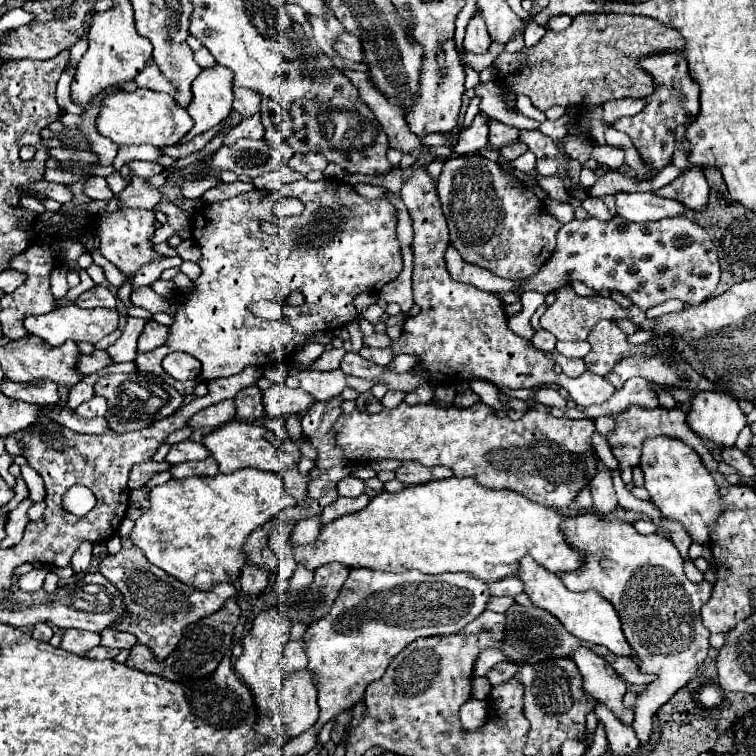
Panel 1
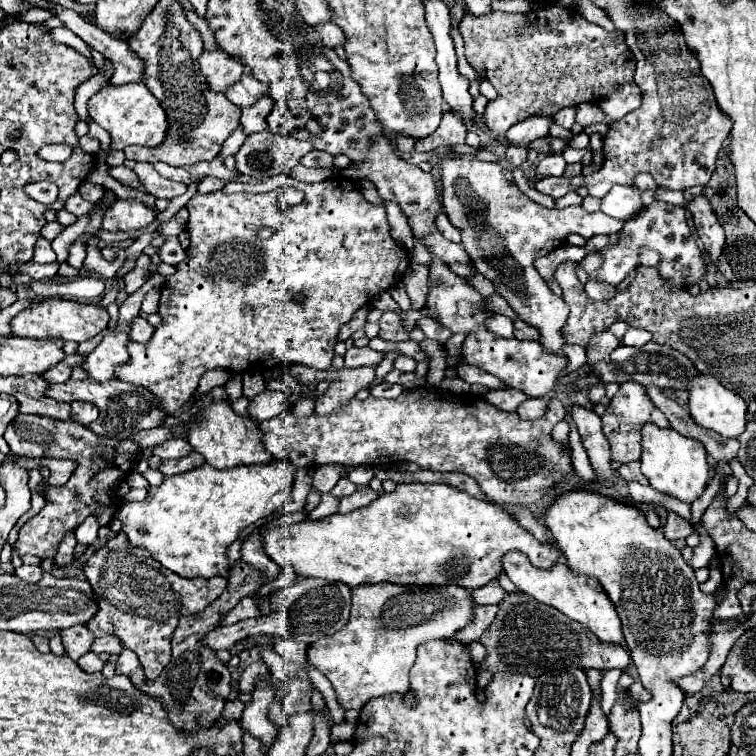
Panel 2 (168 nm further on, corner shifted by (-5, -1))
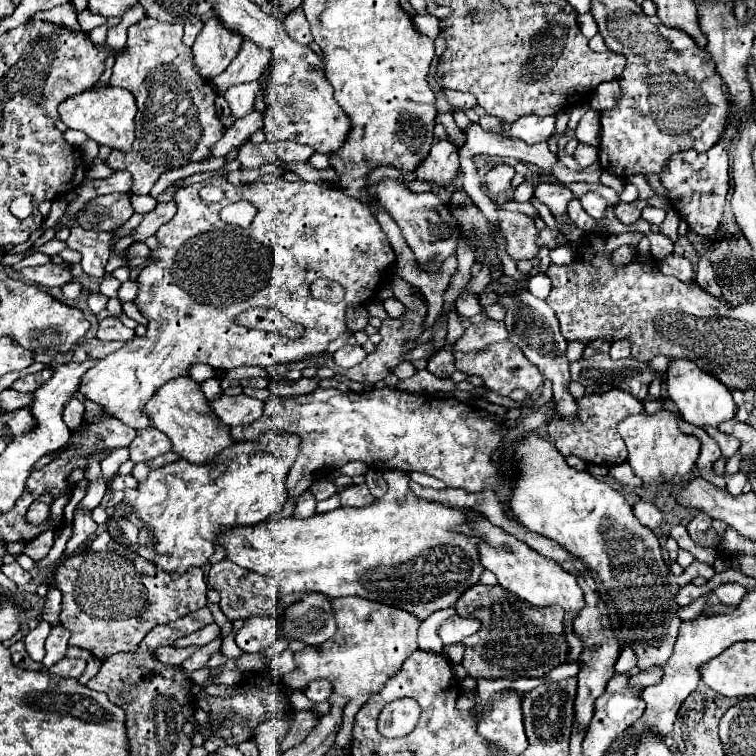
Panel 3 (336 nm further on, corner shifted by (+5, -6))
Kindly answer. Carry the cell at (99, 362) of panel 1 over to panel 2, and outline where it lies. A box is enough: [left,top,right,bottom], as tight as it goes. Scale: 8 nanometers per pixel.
[43,354,85,382]

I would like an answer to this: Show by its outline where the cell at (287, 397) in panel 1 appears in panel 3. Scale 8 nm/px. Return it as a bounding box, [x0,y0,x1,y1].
[211,393,263,427]

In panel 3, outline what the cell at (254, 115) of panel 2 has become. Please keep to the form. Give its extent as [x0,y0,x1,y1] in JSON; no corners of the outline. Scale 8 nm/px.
[225,83,259,119]

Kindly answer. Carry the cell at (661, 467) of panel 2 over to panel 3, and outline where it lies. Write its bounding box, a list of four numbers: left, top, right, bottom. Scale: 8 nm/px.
[619,411,699,485]

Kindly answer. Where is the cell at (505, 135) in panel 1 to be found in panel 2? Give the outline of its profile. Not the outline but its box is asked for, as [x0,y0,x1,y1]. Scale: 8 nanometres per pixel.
[507,116,553,146]

